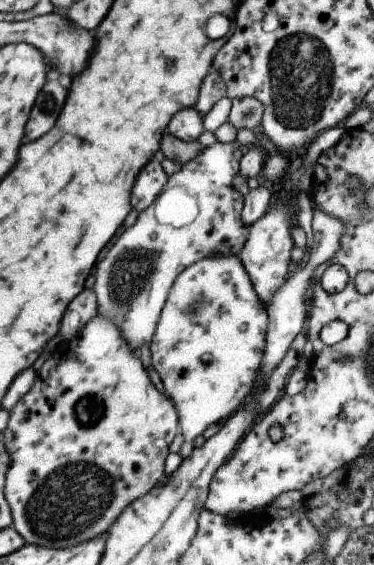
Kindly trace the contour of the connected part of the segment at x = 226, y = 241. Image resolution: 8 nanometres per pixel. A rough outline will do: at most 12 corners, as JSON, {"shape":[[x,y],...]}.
{"shape":[[204,147],[95,270],[97,314],[151,345],[175,279],[241,253],[244,149]]}

